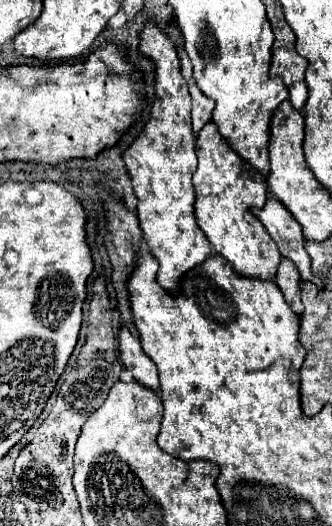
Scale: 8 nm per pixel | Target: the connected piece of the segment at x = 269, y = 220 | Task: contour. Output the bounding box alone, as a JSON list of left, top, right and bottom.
[256,198,314,280]

